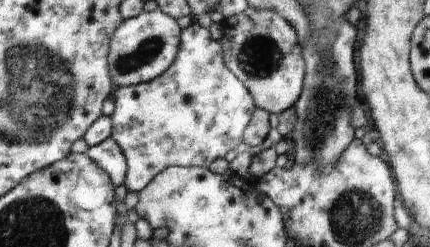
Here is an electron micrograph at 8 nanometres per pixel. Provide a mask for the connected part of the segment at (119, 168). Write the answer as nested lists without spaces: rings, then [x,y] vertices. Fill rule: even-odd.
[[[111,136],[104,142],[89,147],[85,154],[90,158],[96,158],[96,162],[100,162],[100,166],[104,166],[108,174],[112,174],[111,181],[116,182],[116,186],[124,184],[127,162],[122,149]]]

